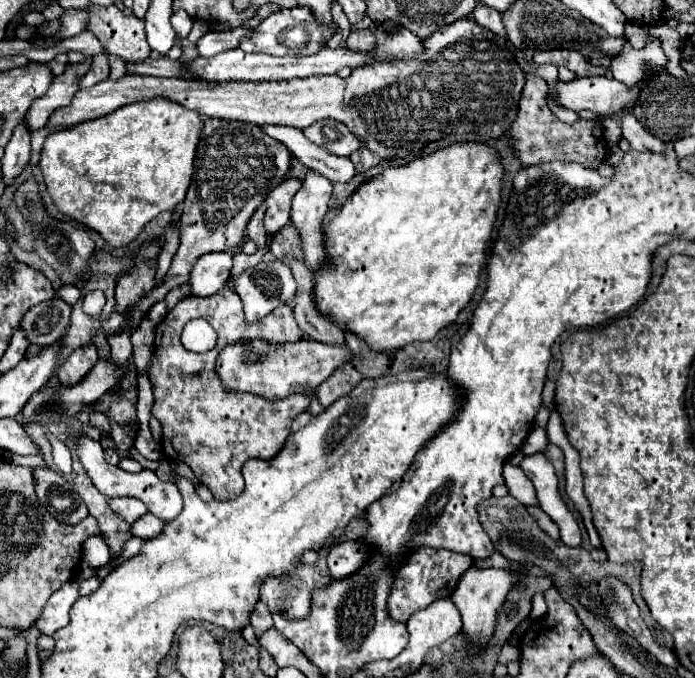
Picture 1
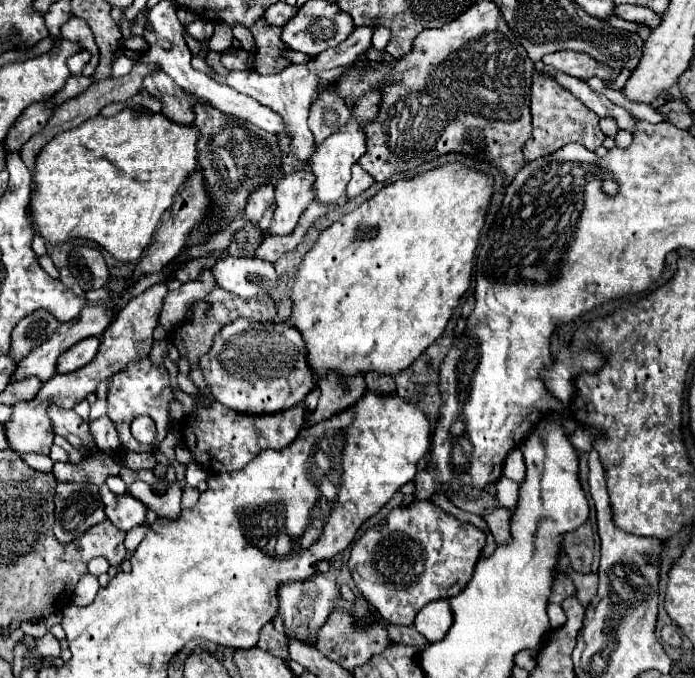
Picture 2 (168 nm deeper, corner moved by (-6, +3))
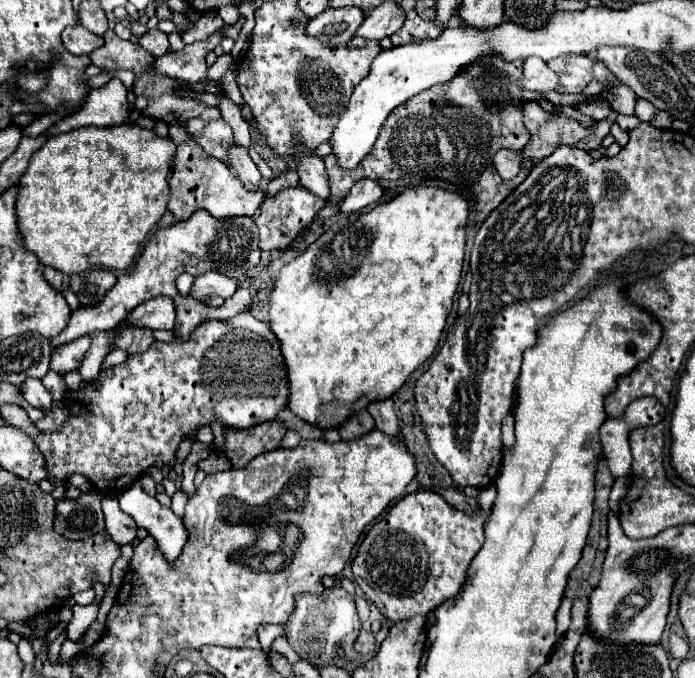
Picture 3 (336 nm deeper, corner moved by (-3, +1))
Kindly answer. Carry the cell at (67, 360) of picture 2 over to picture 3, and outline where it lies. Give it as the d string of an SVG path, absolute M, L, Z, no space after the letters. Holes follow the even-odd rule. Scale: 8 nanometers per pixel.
M80 337L80 341L72 341L68 345L60 345L60 349L52 349L52 361L50 361L50 369L68 369L68 371L76 371L82 361L84 355L88 353L92 341L90 337Z

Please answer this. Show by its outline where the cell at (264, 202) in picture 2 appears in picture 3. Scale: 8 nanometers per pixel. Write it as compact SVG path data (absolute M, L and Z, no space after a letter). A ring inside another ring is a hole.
M236 145L230 149L230 163L234 167L234 175L242 181L242 185L248 191L260 191L262 185L262 175L256 167L256 163L250 159L248 149Z

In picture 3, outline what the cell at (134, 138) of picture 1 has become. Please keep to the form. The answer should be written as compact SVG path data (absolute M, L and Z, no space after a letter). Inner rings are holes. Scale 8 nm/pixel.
M130 123L114 127L78 127L68 133L52 135L30 157L30 165L20 179L16 213L18 229L24 235L24 247L36 253L44 265L64 273L78 273L90 267L130 269L144 239L166 213L170 199L170 161L176 149L178 143L170 141L170 137L160 137L154 129Z

